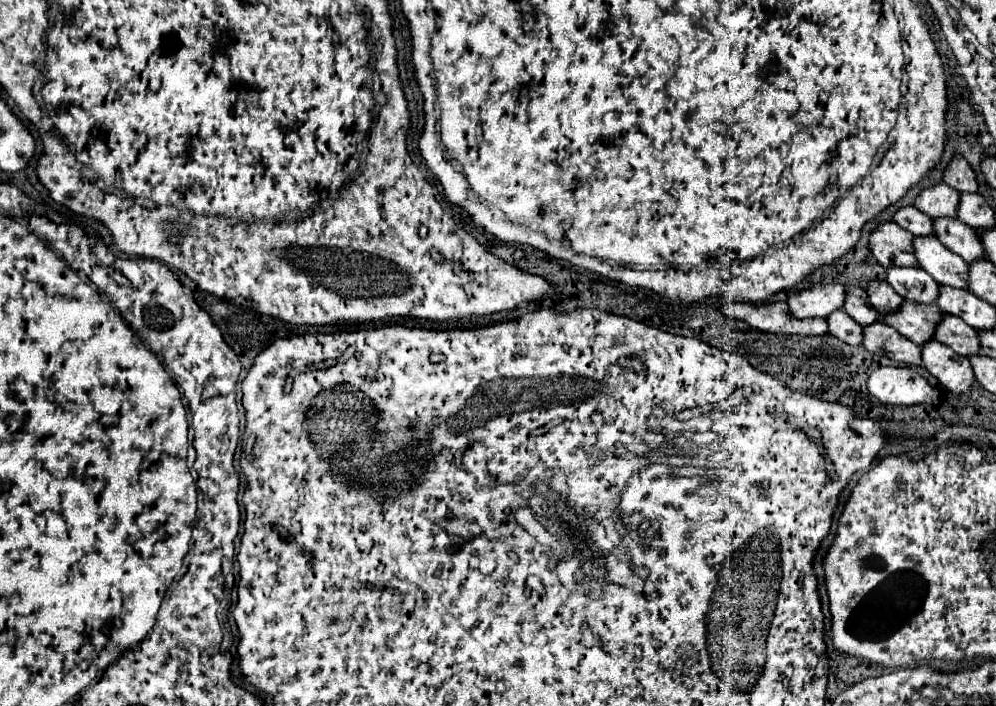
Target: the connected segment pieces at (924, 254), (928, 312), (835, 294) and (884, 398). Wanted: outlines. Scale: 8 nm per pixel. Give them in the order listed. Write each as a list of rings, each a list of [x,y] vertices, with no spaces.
[[[915,237],[915,257],[919,265],[939,283],[967,291],[967,263],[943,247],[937,237]]]
[[[903,301],[897,313],[879,315],[883,323],[895,327],[903,337],[915,345],[923,345],[935,337],[935,327],[943,319],[943,311],[937,305],[921,305],[915,301]]]
[[[831,283],[831,285],[813,285],[809,291],[791,293],[787,299],[791,313],[797,319],[813,319],[831,315],[831,311],[837,311],[845,303],[845,287]]]
[[[879,367],[867,379],[871,397],[887,405],[915,405],[933,397],[933,387],[909,367]]]

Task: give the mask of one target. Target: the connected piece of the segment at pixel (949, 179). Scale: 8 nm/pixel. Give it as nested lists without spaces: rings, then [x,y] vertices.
[[[953,157],[953,161],[947,165],[945,175],[943,175],[945,183],[961,193],[977,193],[979,191],[979,183],[977,183],[977,175],[973,173],[971,165],[963,159],[963,157]]]

